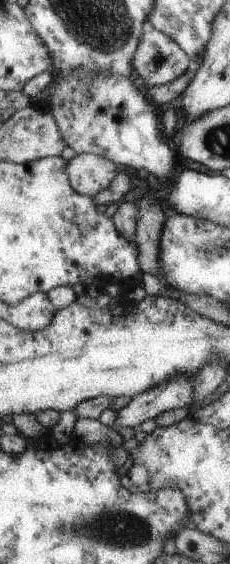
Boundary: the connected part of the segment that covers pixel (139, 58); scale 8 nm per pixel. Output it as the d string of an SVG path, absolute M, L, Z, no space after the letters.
M148 25L141 36L133 65L135 72L151 88L180 78L192 61L178 41Z

